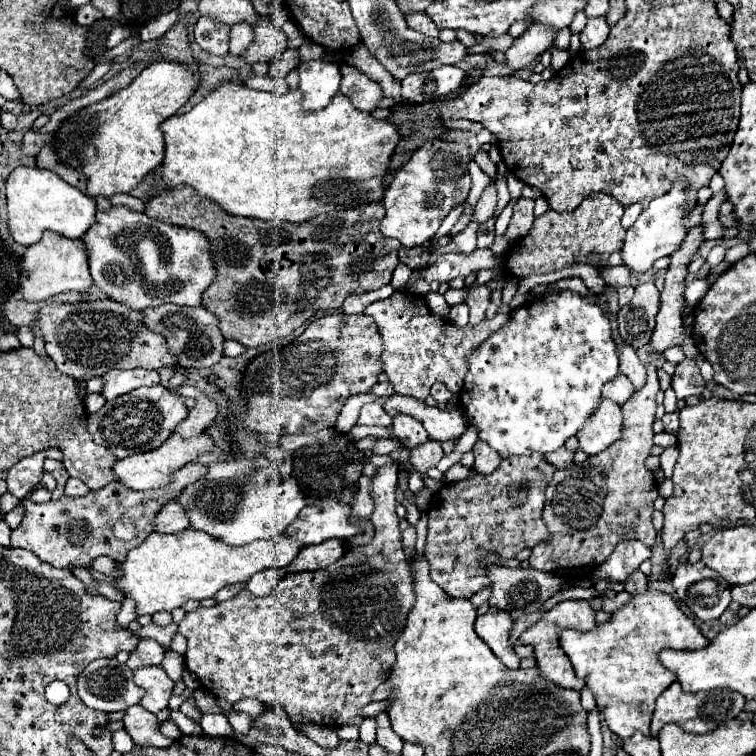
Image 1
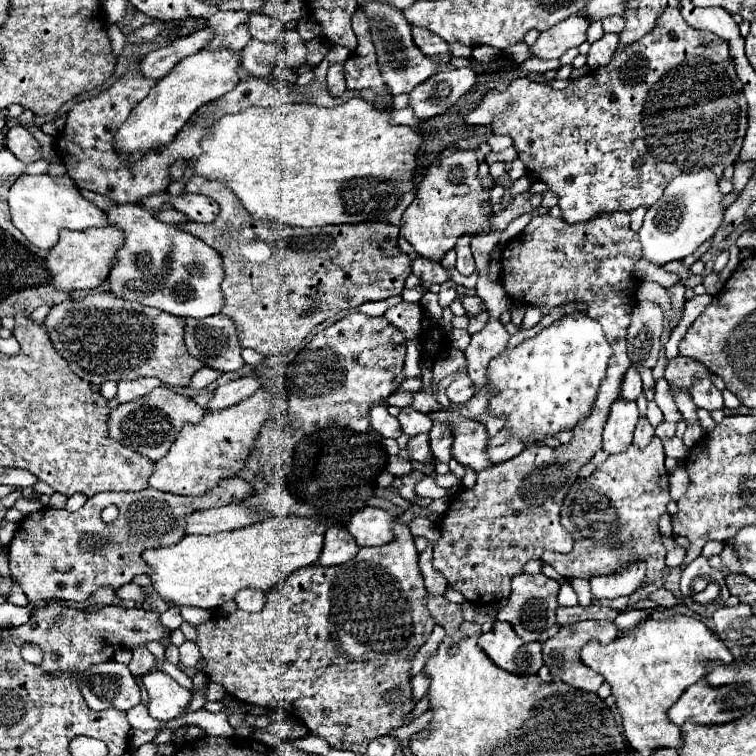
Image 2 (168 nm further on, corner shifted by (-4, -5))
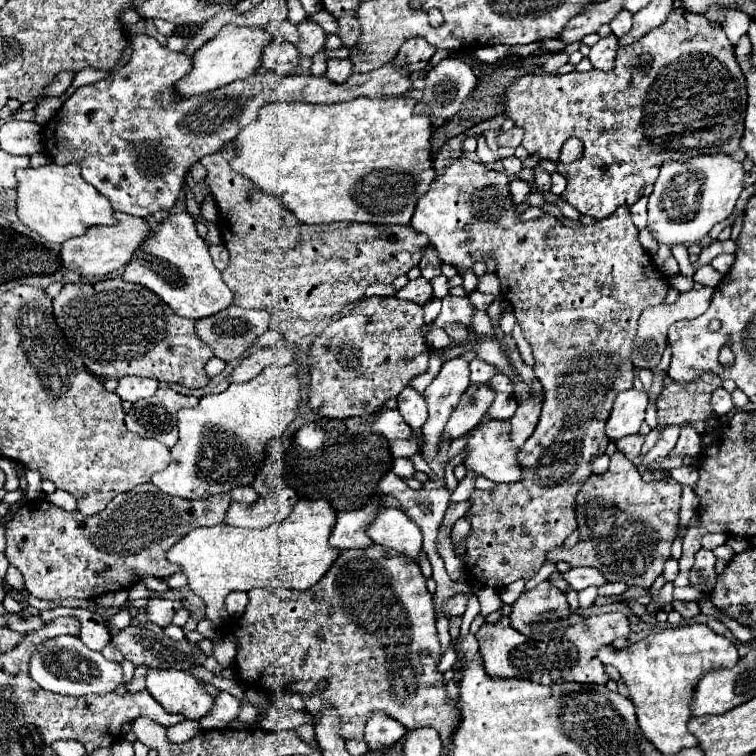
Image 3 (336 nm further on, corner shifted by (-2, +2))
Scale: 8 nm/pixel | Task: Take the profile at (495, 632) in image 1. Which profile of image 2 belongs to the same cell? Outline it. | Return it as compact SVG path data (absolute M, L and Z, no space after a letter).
M495 621L493 629L481 633L479 647L487 653L487 657L509 673L533 675L541 669L541 643L531 643L533 649L523 649L525 643L517 637L511 625Z

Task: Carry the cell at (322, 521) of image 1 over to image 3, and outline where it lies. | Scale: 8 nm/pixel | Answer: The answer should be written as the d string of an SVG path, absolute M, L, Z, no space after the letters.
M383 508L383 512L369 524L367 532L375 544L393 548L411 558L411 562L421 560L421 528L405 512Z

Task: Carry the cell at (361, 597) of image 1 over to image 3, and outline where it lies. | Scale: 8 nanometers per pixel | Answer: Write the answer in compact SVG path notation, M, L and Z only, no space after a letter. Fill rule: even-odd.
M385 546L343 550L331 570L309 590L249 590L247 610L237 620L237 632L233 632L233 636L237 638L237 674L245 686L267 692L299 692L307 698L305 708L313 716L319 716L319 712L331 704L341 714L341 736L345 740L363 738L365 722L373 712L381 710L399 720L405 728L435 728L443 750L449 746L449 734L453 734L453 726L457 726L457 702L449 698L445 676L437 670L441 662L441 642L435 628L433 596L427 592L427 580L421 568L403 554ZM321 682L329 682L327 690L315 692Z

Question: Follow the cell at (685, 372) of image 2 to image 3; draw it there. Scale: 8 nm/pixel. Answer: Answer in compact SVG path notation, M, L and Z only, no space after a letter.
M703 374L699 380L689 384L667 382L657 400L659 426L693 426L703 434L707 418L713 416L709 396L717 388L721 388L721 378L715 374Z

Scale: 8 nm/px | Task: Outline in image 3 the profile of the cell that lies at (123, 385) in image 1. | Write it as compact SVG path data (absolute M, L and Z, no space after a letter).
M125 376L119 380L117 386L117 396L127 402L137 402L141 398L149 398L155 394L159 388L159 382L153 378L143 378L143 376Z

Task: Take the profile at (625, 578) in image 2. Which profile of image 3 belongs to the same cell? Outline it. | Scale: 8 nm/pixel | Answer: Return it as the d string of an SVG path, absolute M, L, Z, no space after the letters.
M571 568L571 570L563 572L563 578L577 592L581 592L581 590L585 590L589 586L603 586L607 582L603 578L603 574L599 570L593 570L593 568Z

